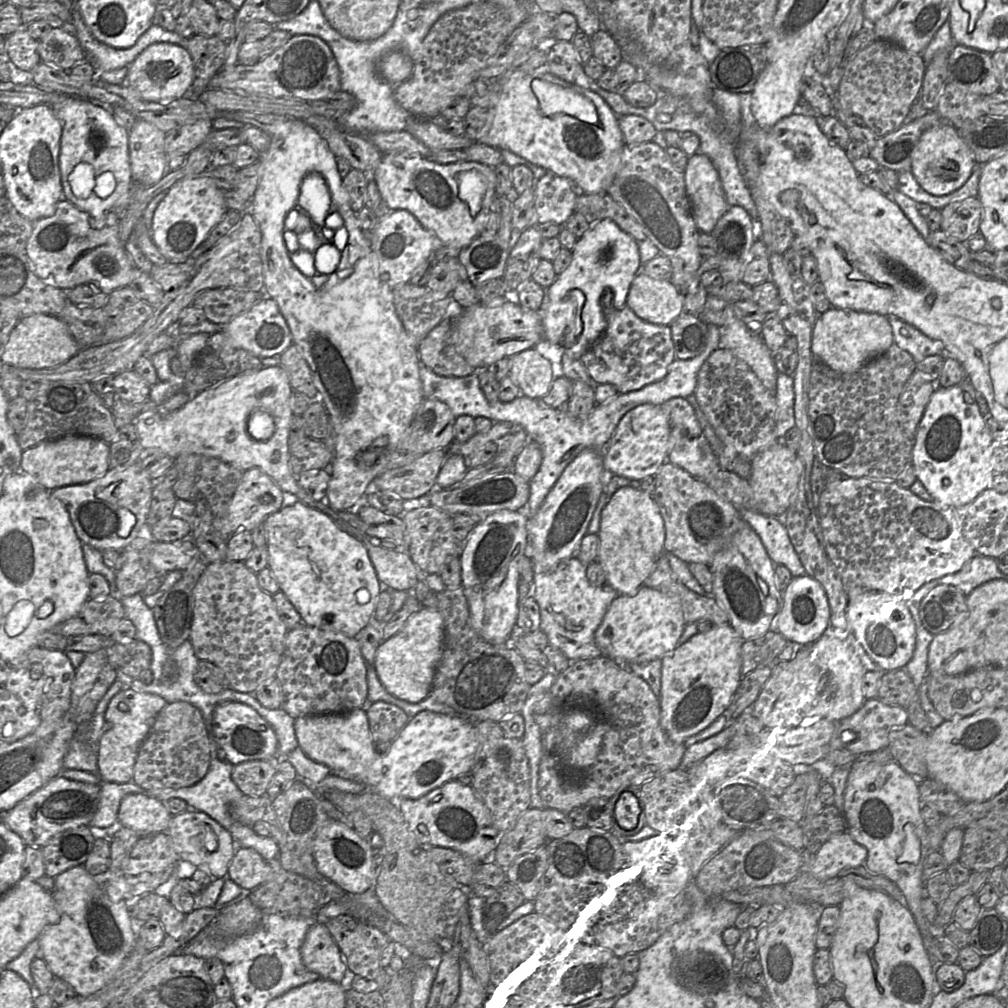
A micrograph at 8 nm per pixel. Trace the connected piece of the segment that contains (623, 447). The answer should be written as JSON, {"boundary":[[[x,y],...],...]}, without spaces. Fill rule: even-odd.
{"boundary":[[[641,404],[627,412],[618,423],[602,454],[604,469],[639,481],[654,476],[668,461],[670,437],[669,422],[661,405]]]}

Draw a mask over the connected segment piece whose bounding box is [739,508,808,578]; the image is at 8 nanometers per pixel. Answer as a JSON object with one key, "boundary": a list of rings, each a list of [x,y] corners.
{"boundary":[[[740,508],[739,512],[744,521],[759,535],[767,554],[776,566],[786,567],[794,578],[808,576],[782,518],[763,515],[746,508]]]}

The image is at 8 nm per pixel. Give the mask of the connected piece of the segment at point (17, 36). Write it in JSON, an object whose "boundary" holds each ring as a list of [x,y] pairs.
{"boundary":[[[24,27],[6,37],[6,55],[18,69],[32,72],[41,62],[38,44]]]}

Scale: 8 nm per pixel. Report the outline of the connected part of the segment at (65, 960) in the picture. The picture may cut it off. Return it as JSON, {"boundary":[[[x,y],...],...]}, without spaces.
{"boundary":[[[79,865],[54,878],[52,895],[57,911],[57,921],[48,924],[37,937],[40,956],[45,960],[54,977],[63,979],[73,987],[76,996],[89,997],[107,986],[136,947],[138,925],[134,923],[126,901],[112,901],[105,891],[106,883],[116,876],[119,875],[110,870],[93,876],[83,865]]]}

